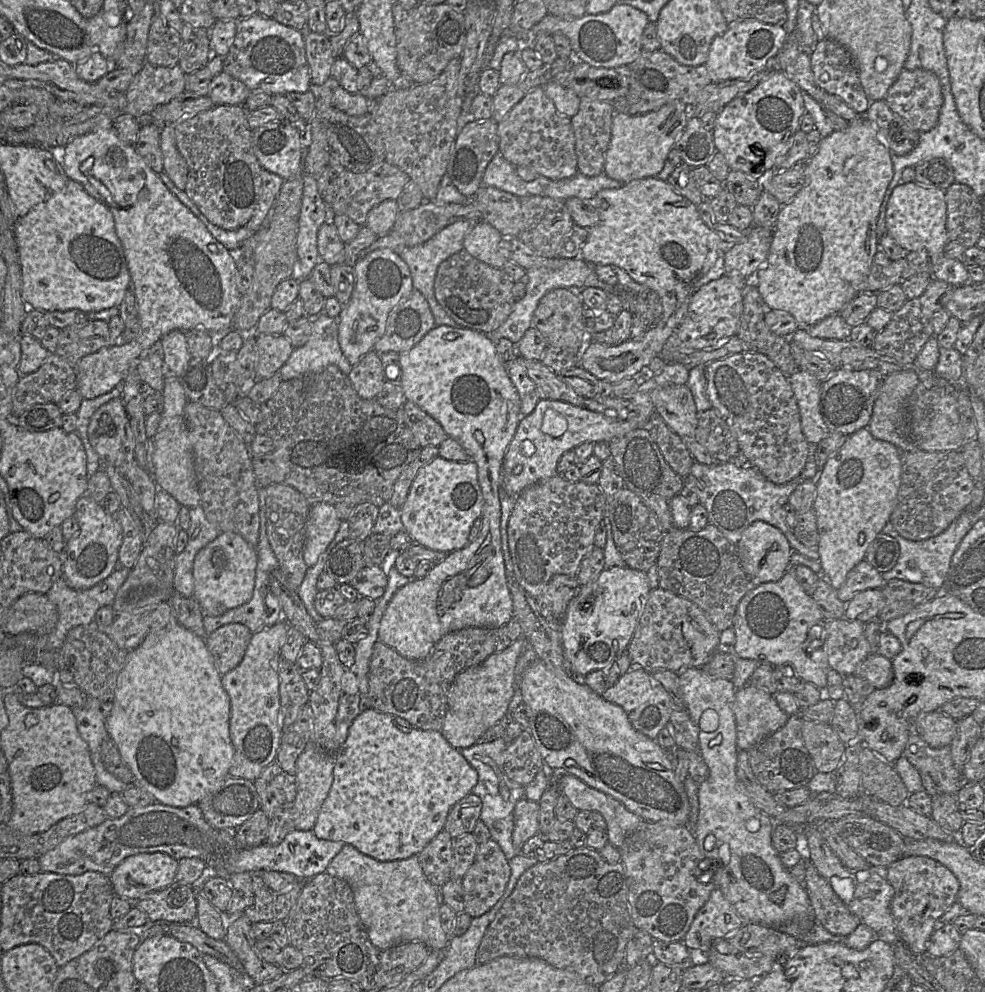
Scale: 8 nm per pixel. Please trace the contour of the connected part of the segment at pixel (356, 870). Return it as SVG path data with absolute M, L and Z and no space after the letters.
M344 844L325 872L349 884L359 919L369 940L378 949L387 949L401 942L418 941L430 950L445 950L450 936L441 924L437 900L439 887L425 877L417 856L379 861L350 844Z

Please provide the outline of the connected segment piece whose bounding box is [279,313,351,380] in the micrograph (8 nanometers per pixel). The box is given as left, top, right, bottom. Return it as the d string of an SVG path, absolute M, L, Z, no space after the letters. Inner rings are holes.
M320 313L312 322L308 341L293 349L279 374L282 380L311 377L329 365L337 366L346 375L351 370L338 342L338 319Z

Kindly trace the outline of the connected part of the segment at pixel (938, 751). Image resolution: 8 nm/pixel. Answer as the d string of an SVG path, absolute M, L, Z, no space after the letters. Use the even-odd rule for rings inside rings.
M916 732L909 736L905 757L920 773L924 791L931 797L941 794L957 795L964 780L955 766L950 746L933 748Z

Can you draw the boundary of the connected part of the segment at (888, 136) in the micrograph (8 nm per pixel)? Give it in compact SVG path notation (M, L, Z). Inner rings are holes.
M885 100L872 101L864 116L876 123L880 136L886 140L889 149L895 155L906 155L919 143L921 133L894 113Z

